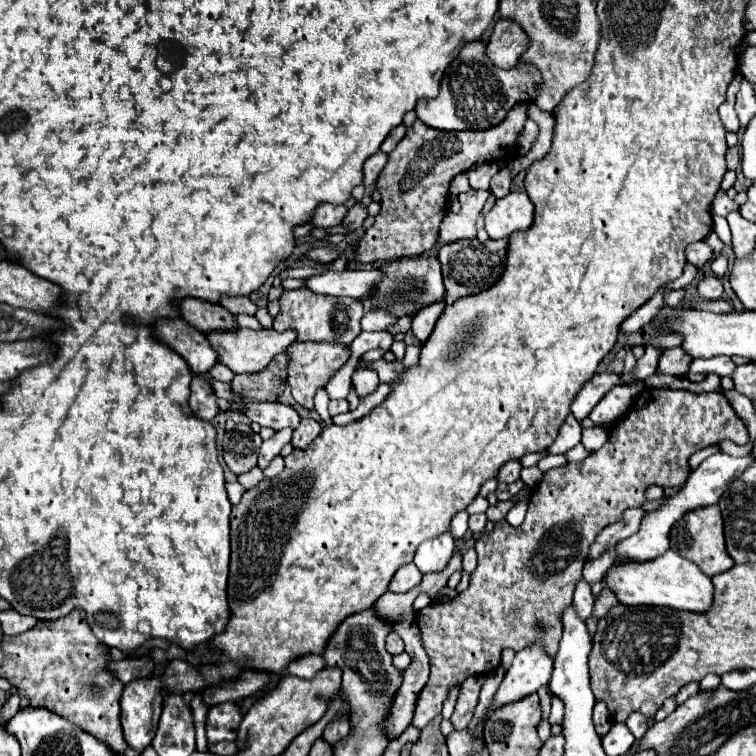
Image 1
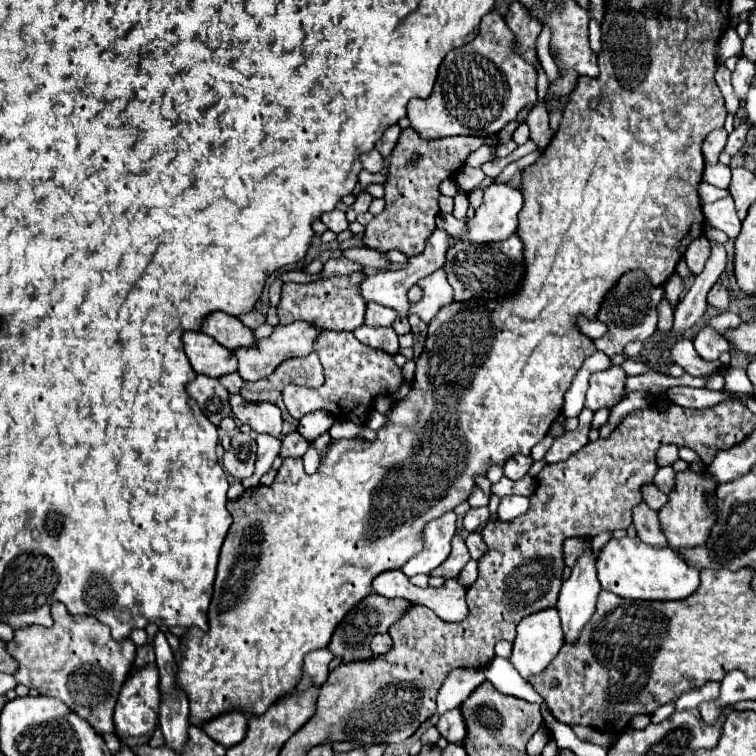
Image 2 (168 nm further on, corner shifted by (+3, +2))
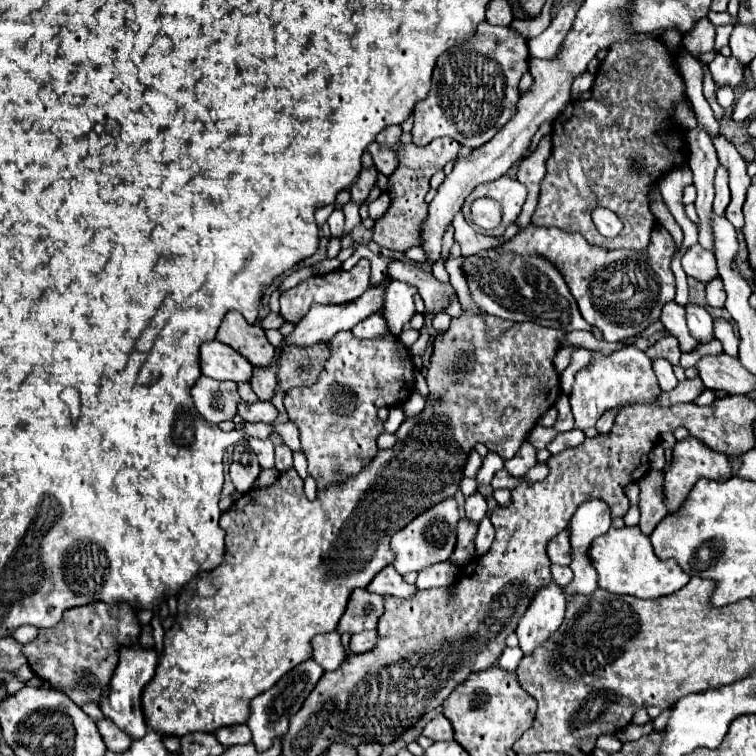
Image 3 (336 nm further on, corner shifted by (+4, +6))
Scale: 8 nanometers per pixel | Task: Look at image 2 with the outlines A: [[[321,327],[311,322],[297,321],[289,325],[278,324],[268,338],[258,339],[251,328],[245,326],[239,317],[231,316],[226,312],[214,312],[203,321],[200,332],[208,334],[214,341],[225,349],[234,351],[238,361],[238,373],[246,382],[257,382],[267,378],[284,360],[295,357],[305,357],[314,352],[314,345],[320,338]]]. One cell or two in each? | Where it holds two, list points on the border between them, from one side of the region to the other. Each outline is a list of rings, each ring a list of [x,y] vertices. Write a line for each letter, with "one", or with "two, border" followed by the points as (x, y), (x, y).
A: two, border (258, 339), (258, 343), (253, 348), (237, 348), (233, 350)

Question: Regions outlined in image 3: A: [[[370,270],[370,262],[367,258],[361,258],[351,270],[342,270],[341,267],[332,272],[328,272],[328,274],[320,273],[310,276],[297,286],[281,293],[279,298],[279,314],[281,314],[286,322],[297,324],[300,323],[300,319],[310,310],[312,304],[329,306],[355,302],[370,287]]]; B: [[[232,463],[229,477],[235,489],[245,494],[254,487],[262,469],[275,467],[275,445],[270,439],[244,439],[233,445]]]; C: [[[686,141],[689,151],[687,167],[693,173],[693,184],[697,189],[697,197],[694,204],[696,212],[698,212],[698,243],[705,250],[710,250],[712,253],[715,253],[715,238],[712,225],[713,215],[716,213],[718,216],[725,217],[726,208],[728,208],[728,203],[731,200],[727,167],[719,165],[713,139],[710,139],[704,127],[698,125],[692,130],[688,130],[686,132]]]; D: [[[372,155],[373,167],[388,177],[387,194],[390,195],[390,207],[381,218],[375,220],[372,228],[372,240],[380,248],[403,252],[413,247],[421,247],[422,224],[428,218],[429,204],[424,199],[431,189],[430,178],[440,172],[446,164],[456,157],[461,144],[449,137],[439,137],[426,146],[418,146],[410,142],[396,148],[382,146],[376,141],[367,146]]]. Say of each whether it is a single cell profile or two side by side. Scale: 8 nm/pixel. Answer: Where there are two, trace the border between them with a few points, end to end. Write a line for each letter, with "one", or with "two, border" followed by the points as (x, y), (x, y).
A: one
B: two, border (247, 440), (249, 447), (256, 456), (257, 462), (262, 468)
C: two, border (718, 164), (713, 180), (714, 197), (712, 200), (712, 210), (714, 213)
D: two, border (395, 148), (397, 164), (388, 177)

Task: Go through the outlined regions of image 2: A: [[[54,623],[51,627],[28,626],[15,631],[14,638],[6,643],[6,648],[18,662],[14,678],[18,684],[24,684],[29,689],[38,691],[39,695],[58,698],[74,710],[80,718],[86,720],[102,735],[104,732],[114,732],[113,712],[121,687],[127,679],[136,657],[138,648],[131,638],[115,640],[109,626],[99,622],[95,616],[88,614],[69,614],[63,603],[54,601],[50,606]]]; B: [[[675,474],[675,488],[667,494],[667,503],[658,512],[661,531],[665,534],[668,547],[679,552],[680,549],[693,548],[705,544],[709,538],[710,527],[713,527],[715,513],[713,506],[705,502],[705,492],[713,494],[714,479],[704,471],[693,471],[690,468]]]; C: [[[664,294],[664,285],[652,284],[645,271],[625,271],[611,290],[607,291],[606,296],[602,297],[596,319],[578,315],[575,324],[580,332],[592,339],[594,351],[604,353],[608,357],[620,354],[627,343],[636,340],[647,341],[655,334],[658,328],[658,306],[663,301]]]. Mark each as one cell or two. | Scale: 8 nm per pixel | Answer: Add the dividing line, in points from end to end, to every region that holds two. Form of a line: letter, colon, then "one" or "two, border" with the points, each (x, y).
A: one
B: one
C: two, border (596, 320), (601, 321), (605, 325), (605, 332), (599, 337), (592, 339)

